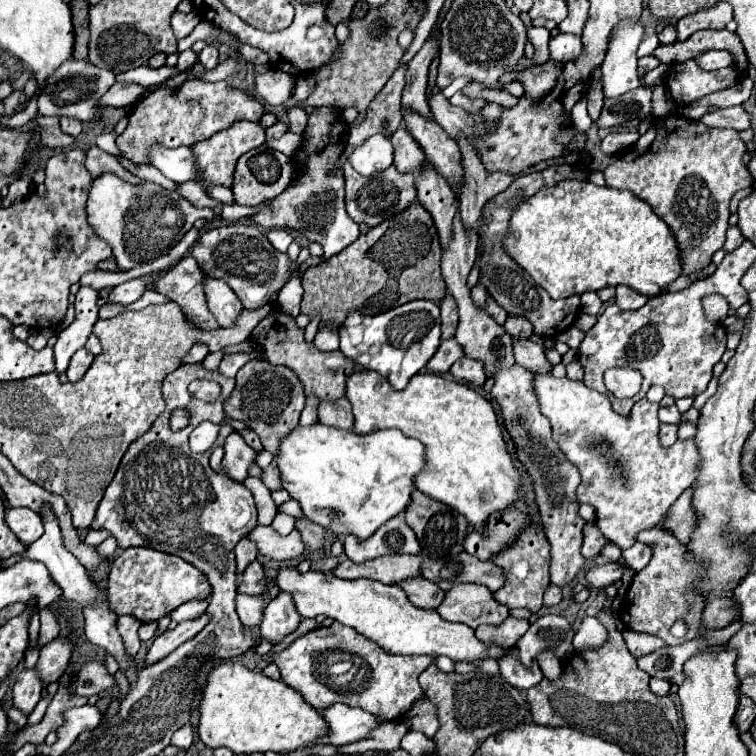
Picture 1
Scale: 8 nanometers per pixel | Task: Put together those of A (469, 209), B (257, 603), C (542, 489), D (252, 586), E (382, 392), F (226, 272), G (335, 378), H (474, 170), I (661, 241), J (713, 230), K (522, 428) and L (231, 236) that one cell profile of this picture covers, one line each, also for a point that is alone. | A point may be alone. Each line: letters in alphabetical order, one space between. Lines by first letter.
A H
B
C K
D
E
F L
G
I
J

